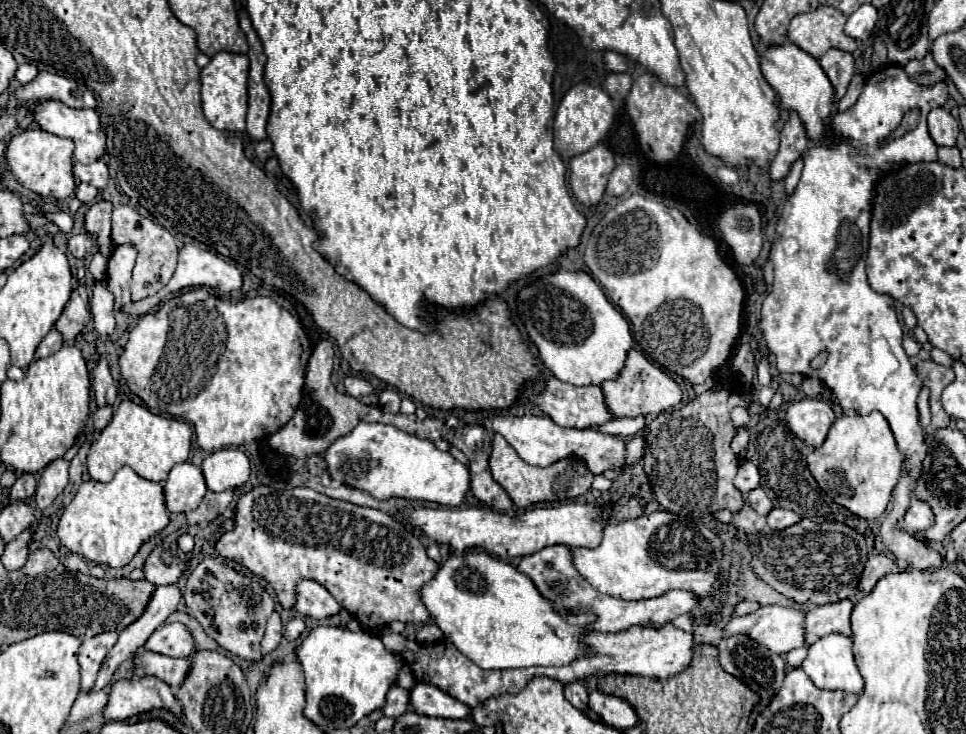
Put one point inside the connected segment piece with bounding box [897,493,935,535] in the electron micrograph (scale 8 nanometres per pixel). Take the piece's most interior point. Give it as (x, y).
(919, 516)

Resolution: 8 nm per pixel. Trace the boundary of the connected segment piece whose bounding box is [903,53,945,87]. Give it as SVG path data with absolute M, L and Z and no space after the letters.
M927 53L921 61L909 61L905 67L905 73L909 79L913 79L919 85L935 85L945 79L945 71L933 61L933 55Z

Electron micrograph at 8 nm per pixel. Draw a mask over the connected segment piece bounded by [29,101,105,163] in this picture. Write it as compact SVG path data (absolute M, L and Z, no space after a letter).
M47 101L41 105L29 107L29 113L35 117L35 121L41 125L41 129L59 135L59 137L71 137L75 143L73 157L81 163L93 163L103 157L105 153L105 125L101 123L101 117L97 119L95 109L71 109L61 105L59 101Z

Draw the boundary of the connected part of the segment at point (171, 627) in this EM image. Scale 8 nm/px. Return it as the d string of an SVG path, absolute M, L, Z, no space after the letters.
M165 623L153 631L145 647L167 657L189 657L195 651L195 641L183 623Z

